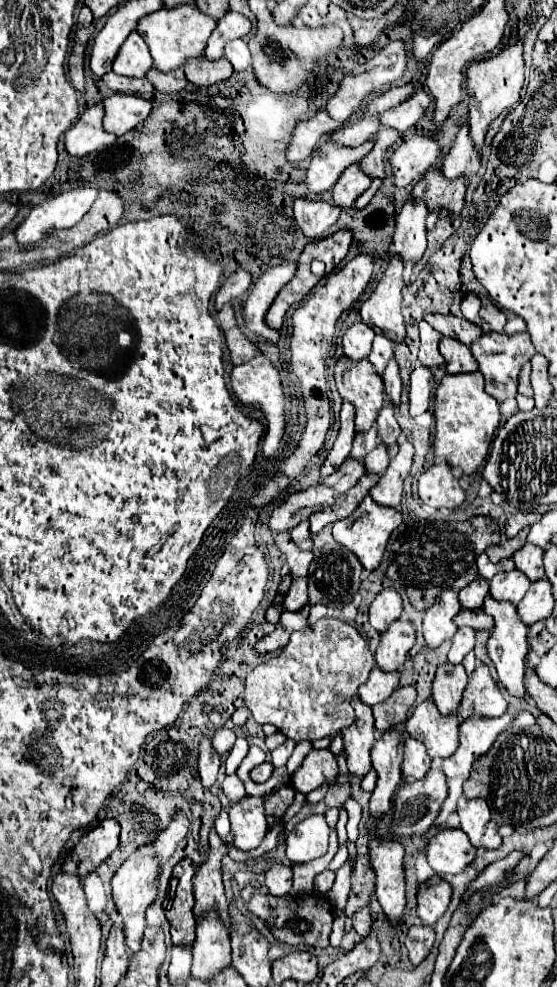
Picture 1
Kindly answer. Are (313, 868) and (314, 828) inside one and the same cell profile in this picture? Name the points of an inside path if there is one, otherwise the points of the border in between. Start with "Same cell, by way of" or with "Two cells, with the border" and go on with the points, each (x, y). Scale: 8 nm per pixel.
Two cells, with the border (292, 864), (307, 863), (313, 861), (314, 859), (323, 857), (328, 852), (329, 849), (329, 838), (331, 835), (331, 830)

